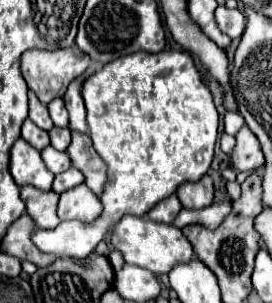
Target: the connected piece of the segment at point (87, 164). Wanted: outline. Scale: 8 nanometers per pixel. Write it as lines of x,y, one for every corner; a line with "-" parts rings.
72,133
72,143
66,149
72,165
76,169
82,171
82,175
86,177
86,185
96,193
102,195
104,185
106,185
106,163
102,161
102,157
94,151
92,147
92,139
88,133

